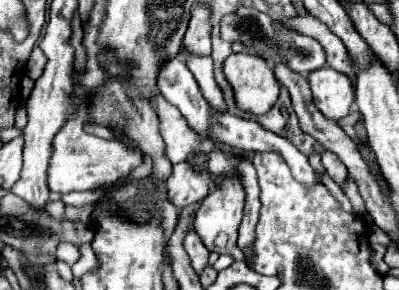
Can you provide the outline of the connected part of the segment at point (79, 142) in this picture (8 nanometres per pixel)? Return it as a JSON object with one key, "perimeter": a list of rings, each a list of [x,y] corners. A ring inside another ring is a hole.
{"perimeter":[[[73,115],[69,123],[61,127],[53,141],[53,155],[49,163],[49,189],[57,193],[69,191],[89,191],[101,185],[115,183],[121,177],[127,177],[135,167],[143,163],[145,153],[139,147],[121,145],[119,141],[105,141],[83,131],[83,117]]]}

